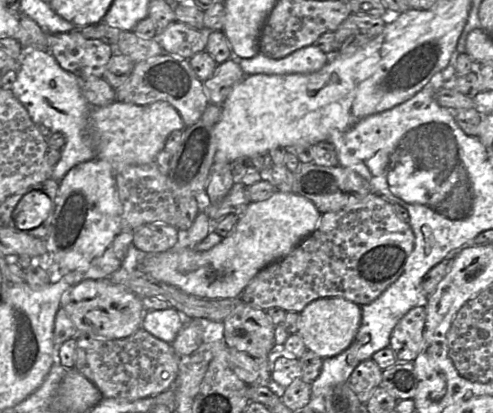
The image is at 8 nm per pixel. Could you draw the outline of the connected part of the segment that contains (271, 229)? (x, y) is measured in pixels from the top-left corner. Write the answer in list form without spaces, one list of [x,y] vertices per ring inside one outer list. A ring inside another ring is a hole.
[[[276,191],[270,198],[260,202],[250,202],[239,217],[233,232],[208,251],[197,251],[186,242],[161,253],[144,255],[140,269],[149,277],[179,288],[181,291],[204,299],[239,298],[252,279],[265,267],[289,255],[305,238],[317,228],[321,213],[307,198],[295,193]]]

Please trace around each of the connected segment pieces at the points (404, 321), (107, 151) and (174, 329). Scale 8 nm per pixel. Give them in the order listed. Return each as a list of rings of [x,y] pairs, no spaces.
[[[423,304],[410,309],[394,327],[389,347],[398,362],[413,362],[420,352],[425,328],[426,310]]]
[[[114,101],[107,106],[92,108],[90,134],[96,156],[109,162],[115,173],[131,165],[154,163],[157,154],[165,148],[167,137],[173,131],[185,128],[179,112],[164,101],[147,105]]]
[[[175,308],[145,311],[142,328],[154,337],[172,343],[187,319]]]

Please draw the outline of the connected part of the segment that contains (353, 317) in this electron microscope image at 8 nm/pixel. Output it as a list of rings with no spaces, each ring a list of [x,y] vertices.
[[[322,298],[309,303],[300,313],[297,334],[308,351],[322,359],[339,355],[354,341],[361,325],[361,306],[343,298]]]

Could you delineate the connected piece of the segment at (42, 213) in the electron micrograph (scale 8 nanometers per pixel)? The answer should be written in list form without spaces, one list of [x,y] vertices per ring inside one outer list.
[[[41,191],[26,194],[17,204],[13,219],[18,229],[29,230],[41,226],[54,210],[54,202]]]

